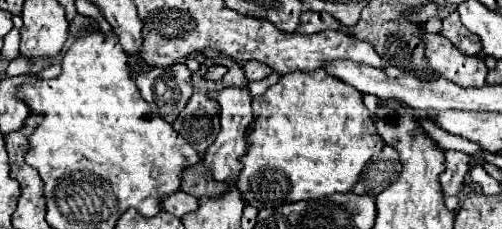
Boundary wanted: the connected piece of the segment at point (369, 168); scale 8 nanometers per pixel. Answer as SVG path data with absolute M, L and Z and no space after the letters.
M384 145L384 149L370 159L370 163L362 171L362 181L354 185L354 193L366 193L376 197L380 191L390 187L402 173L402 163L398 151L392 145Z

